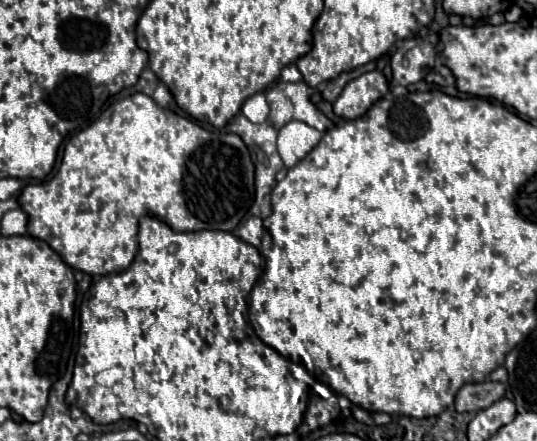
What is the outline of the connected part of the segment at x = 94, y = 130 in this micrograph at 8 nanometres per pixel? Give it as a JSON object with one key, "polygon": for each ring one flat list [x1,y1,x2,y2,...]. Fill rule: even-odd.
{"polygon":[[134,93,122,101,112,103,88,129,72,135,72,139,68,141,66,149,64,149,64,159,62,159,62,167,58,171,58,175,54,179,46,181,46,184,26,185,22,189,22,193,18,195,18,203,20,209,28,215,28,233,36,239,46,241,60,257,62,261,66,261,70,267,80,269,88,275,108,275,108,273,120,273,124,269,130,267,132,259,138,253,138,241,136,241,136,233,138,233,138,219,142,215,152,215,158,217,160,221,164,221,166,225,170,225,170,229,174,231,200,231,200,229,220,229,220,231,234,231,240,221,246,217,250,205,254,201,254,163,250,161,250,153,246,149,246,145,242,143,242,139,238,135,232,133,210,133,206,129,202,129,200,125,192,123,190,119,184,119,180,115,176,115,174,111,162,109,154,103,152,97,144,95,144,93]]}

